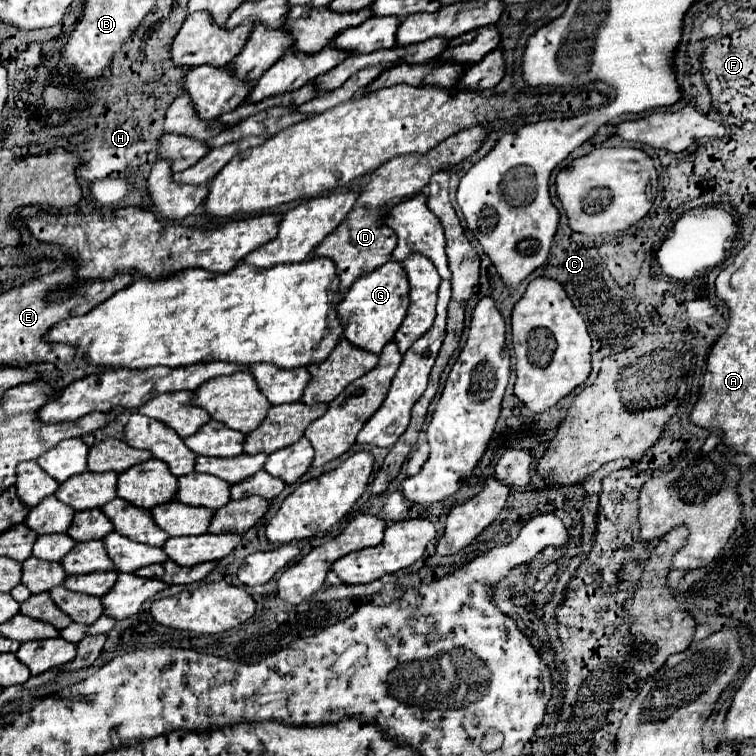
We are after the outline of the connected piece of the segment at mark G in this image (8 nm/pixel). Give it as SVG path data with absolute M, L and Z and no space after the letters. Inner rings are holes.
M389 261L377 267L373 273L359 277L345 293L345 299L339 303L337 311L339 311L339 317L345 321L345 339L359 349L379 355L381 349L389 341L393 341L399 325L407 315L407 307L409 307L407 275L401 263Z

